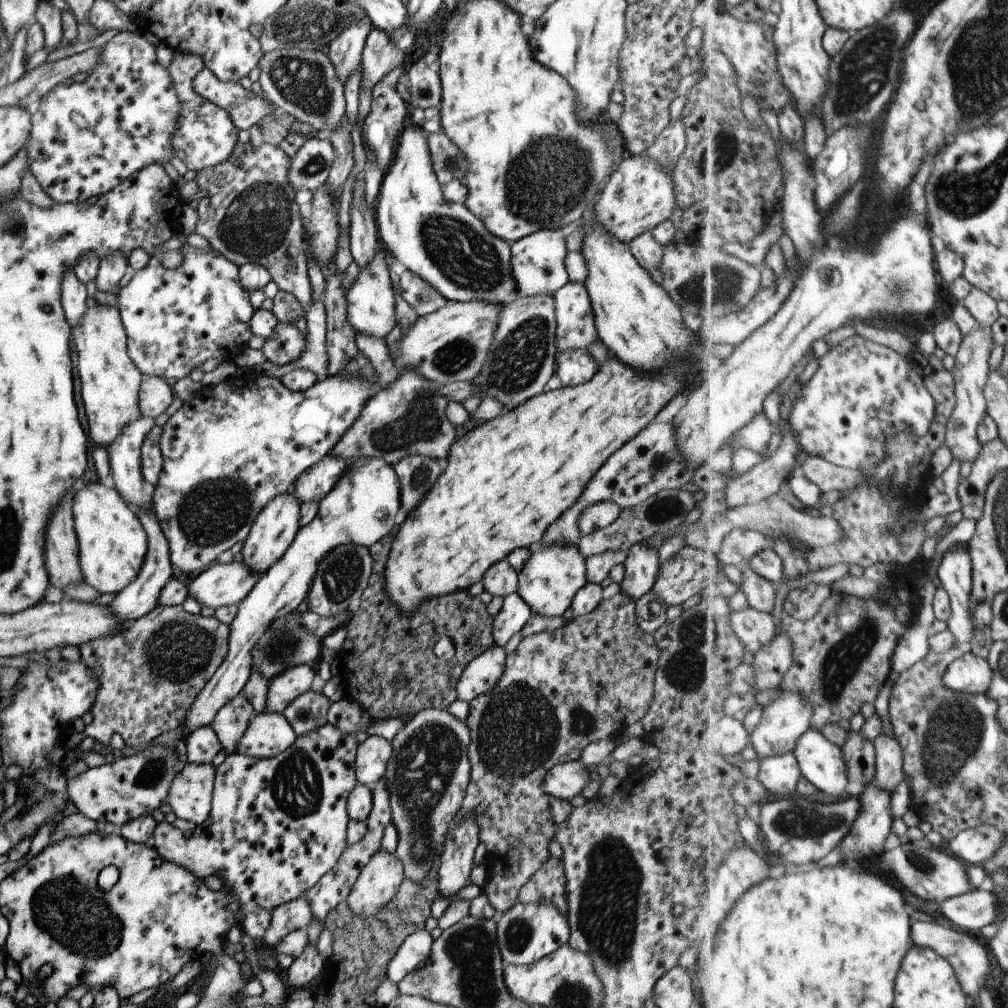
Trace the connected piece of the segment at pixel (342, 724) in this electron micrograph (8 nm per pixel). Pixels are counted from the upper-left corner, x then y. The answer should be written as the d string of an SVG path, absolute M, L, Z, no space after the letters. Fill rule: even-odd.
M342 698L332 704L327 711L327 723L344 733L354 734L359 728L367 729L370 723L376 722L356 702Z

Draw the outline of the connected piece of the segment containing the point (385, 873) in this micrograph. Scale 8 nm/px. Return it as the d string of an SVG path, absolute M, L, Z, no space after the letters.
M378 850L365 868L362 868L361 876L354 884L351 894L347 899L349 908L355 915L372 917L379 909L382 909L398 892L404 881L403 862L395 854Z

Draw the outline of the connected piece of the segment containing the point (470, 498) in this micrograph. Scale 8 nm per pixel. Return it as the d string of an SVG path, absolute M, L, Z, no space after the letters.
M610 354L610 360L606 360L604 364L600 364L598 374L580 386L562 387L558 390L550 390L545 394L535 395L532 399L526 400L518 405L515 409L506 412L490 421L485 421L484 424L476 426L464 436L460 436L451 447L449 456L447 457L448 464L446 470L440 474L440 478L436 480L430 496L426 496L426 500L422 500L422 504L418 506L410 516L407 516L406 521L400 526L396 540L392 544L392 552L388 558L388 566L386 566L386 588L388 597L393 604L402 610L414 610L418 606L418 602L422 602L429 597L438 597L448 595L458 590L468 591L472 585L483 580L486 570L505 560L516 548L525 548L540 544L548 531L548 528L560 519L560 516L565 511L568 511L574 504L578 503L582 492L585 492L590 480L600 471L600 468L614 455L625 446L629 441L632 441L651 420L656 418L656 415L664 408L672 398L676 397L686 382L686 374L688 374L688 362L682 362L678 366L672 368L662 368L656 374L644 374L640 370L634 370L630 366L624 366L622 362L618 362L614 355Z

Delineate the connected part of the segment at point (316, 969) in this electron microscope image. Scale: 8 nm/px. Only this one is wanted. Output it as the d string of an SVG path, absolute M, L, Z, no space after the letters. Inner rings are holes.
M308 942L301 956L294 959L288 969L288 984L292 986L292 990L299 989L323 973L325 966L317 948Z

